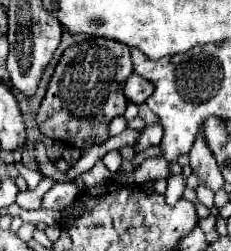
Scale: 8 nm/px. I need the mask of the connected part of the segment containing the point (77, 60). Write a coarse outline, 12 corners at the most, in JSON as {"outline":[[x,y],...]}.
{"outline":[[128,45],[62,53],[36,115],[78,149],[102,145],[126,111]]}

